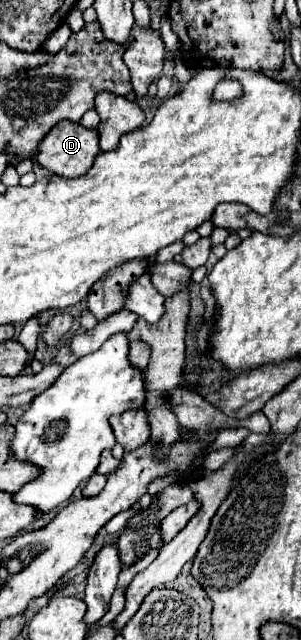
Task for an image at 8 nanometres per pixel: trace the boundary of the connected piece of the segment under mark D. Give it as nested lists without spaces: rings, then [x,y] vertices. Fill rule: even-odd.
[[[61,121],[39,143],[39,165],[63,177],[85,175],[93,159],[99,155],[97,129],[87,129],[79,123]]]

